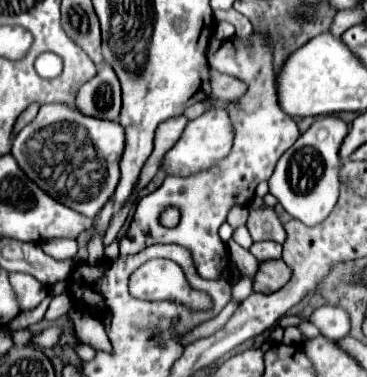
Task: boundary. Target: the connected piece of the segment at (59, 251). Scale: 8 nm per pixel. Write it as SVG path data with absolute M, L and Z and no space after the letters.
M68 238L48 240L48 242L44 241L40 246L42 246L42 250L44 250L48 256L52 256L52 258L56 258L56 260L70 260L70 258L74 258L76 252L78 252L76 240L68 240Z

